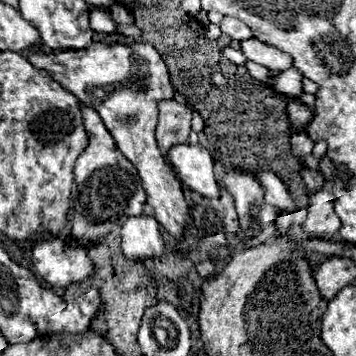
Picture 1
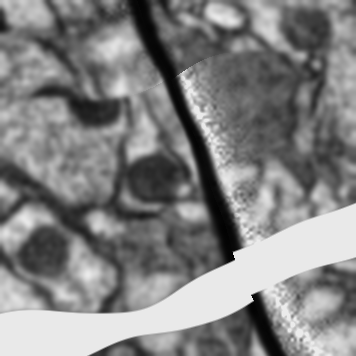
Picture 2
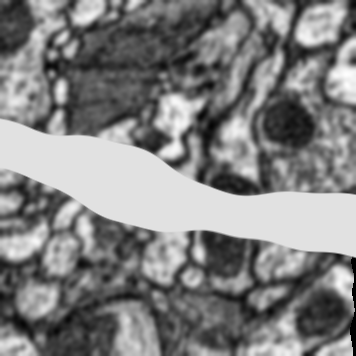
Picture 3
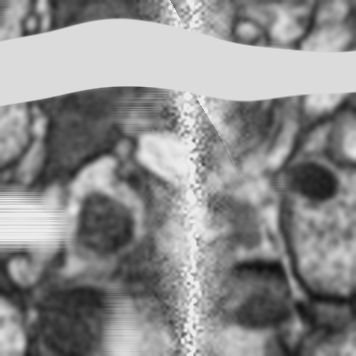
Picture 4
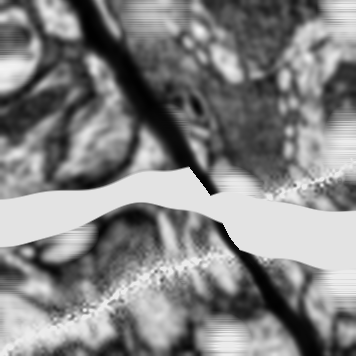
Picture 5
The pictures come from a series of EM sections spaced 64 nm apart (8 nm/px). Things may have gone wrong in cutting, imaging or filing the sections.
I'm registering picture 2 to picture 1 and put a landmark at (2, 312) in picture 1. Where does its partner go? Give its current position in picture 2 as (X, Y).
(47, 282)

